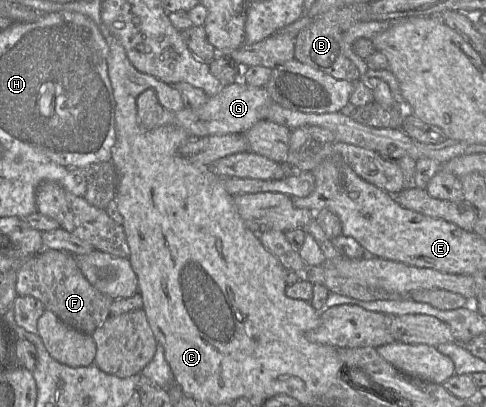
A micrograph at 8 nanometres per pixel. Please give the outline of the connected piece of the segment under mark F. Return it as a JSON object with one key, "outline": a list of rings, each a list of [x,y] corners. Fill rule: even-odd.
{"outline":[[[43,251],[17,270],[16,292],[18,297],[39,300],[46,311],[54,313],[65,325],[88,336],[104,326],[113,301],[89,286],[74,258],[56,251]]]}

